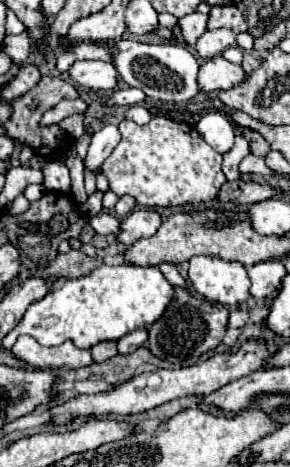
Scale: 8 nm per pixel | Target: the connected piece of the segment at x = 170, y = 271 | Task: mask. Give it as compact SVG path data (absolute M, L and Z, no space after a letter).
M161 264L159 268L161 268L163 276L165 276L173 286L179 286L179 288L185 288L185 290L189 288L189 286L187 286L187 282L185 282L185 278L177 272L177 268L175 268L173 264Z

